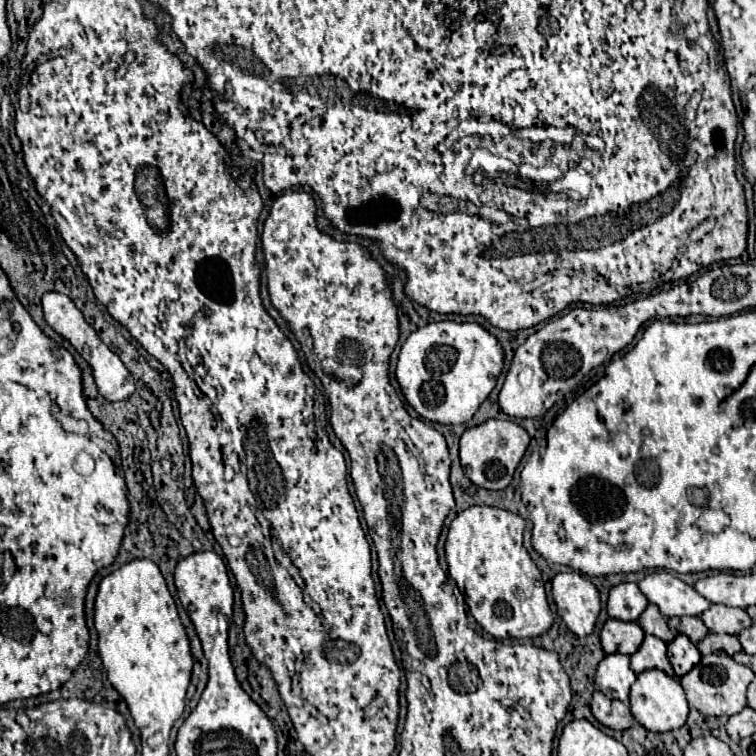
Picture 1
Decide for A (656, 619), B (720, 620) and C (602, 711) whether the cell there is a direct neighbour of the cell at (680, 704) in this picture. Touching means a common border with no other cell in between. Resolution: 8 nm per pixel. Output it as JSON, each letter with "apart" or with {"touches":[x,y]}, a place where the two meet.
{"A":"apart","B":"apart","C":{"touches":[631,712]}}

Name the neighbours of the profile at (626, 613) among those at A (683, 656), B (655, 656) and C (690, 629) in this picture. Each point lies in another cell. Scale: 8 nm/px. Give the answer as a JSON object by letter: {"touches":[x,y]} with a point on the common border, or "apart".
{"A":"apart","B":"apart","C":"apart"}

